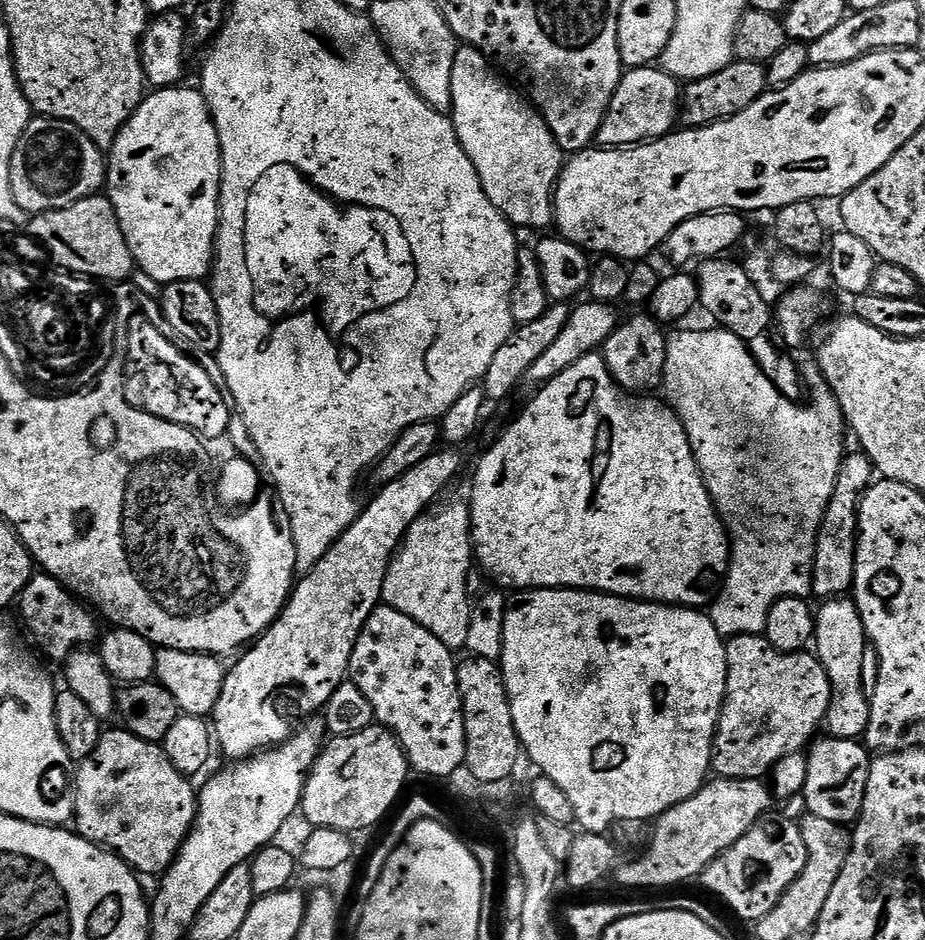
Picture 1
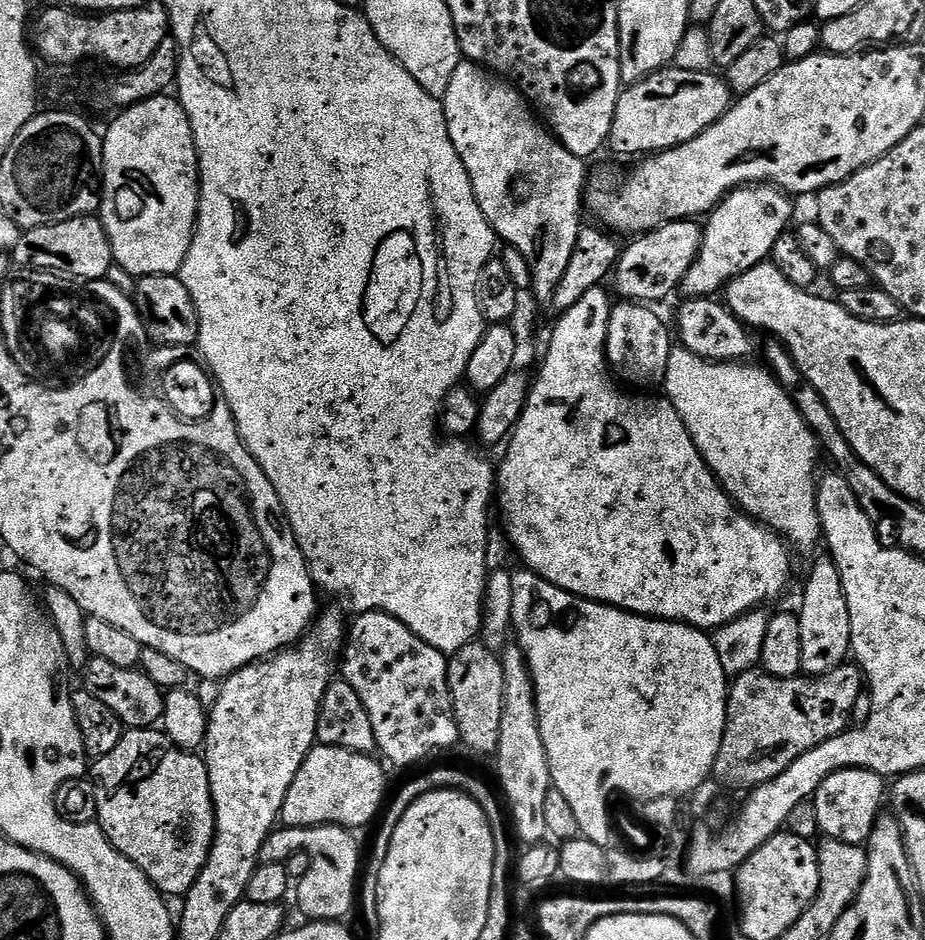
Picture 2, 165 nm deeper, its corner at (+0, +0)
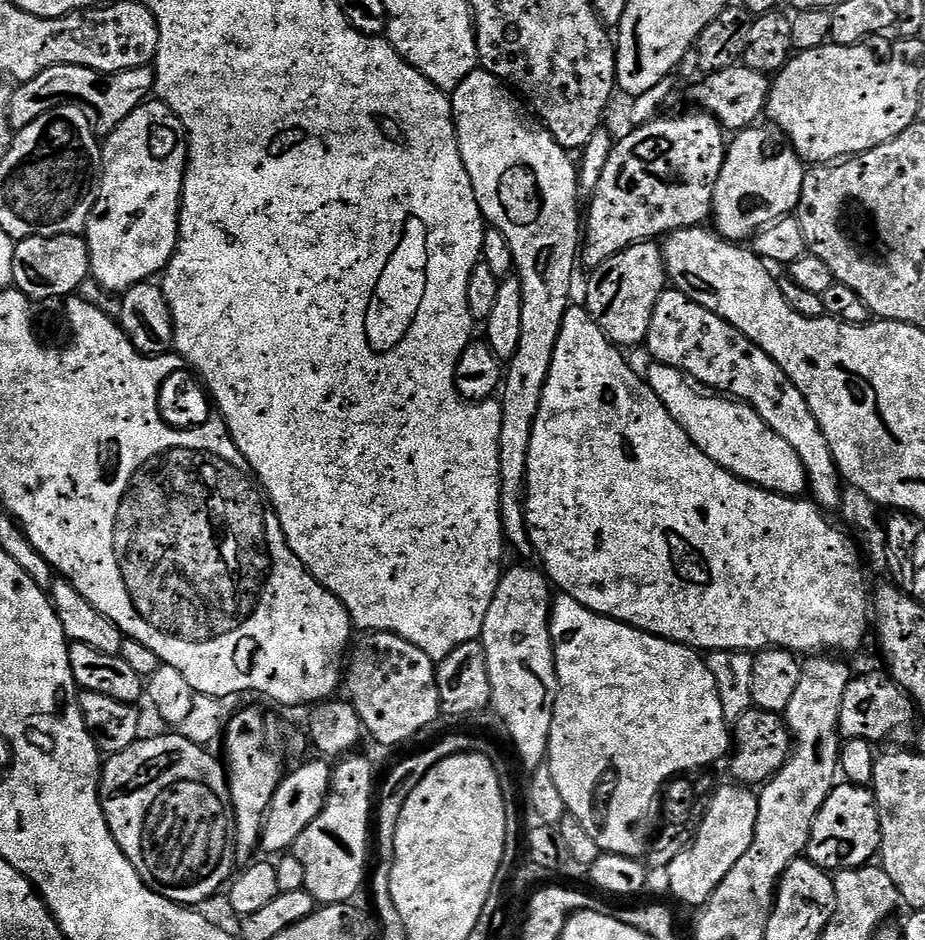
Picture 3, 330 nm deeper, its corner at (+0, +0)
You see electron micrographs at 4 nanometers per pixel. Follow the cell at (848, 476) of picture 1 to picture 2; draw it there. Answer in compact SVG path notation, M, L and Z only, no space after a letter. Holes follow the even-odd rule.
M821 554L808 572L804 593L798 607L802 626L802 666L806 676L824 676L849 659L852 650L850 638L850 610L846 606L846 594L842 590L842 578L832 557Z

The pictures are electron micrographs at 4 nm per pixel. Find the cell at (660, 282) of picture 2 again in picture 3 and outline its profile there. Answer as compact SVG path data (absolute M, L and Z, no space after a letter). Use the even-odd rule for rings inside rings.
M656 242L635 244L625 252L619 252L614 258L602 262L602 266L591 269L588 280L588 313L598 322L598 326L608 335L608 339L621 349L629 350L635 344L643 345L648 338L650 318L654 318L654 306L658 298L669 287L668 271L664 265L664 254L661 245Z

